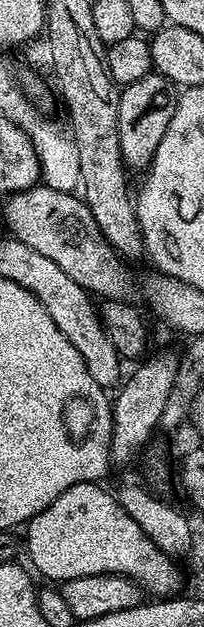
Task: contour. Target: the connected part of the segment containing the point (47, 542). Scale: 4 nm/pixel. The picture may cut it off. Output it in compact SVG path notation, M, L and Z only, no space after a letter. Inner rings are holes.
M90 481L89 483L77 483L69 487L49 507L45 512L38 513L31 518L25 526L27 541L25 537L25 553L31 556L31 561L35 564L34 572L40 573L43 577L48 577L48 582L62 583L69 579L77 579L81 575L101 575L102 573L119 573L122 577L129 577L142 587L144 594L155 599L167 599L179 589L179 569L176 562L165 555L141 531L133 519L129 519L129 511L121 507L118 496L114 492L106 493L102 484Z

